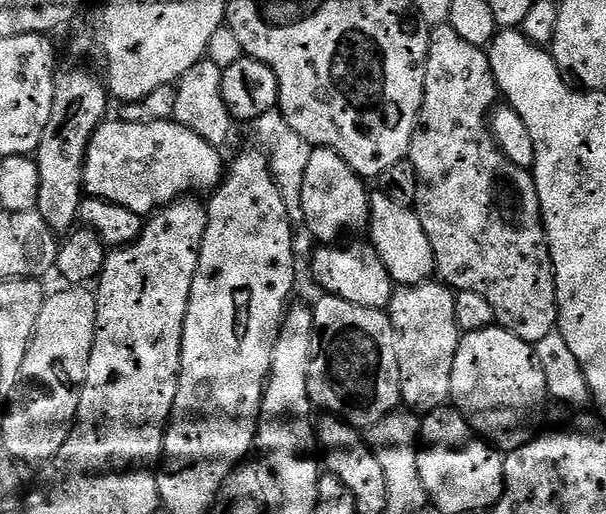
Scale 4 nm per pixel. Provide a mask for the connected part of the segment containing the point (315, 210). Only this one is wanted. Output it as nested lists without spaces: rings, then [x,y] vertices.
[[[313,148],[308,163],[307,174],[304,175],[302,208],[305,215],[304,227],[322,245],[329,246],[340,236],[348,232],[357,232],[369,227],[370,189],[365,189],[366,181],[339,158],[329,148]]]

